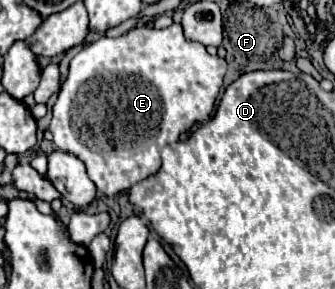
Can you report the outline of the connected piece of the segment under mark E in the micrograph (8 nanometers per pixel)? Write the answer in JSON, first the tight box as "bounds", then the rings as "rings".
{"bounds":[50,24,226,196],"rings":[[[172,24],[164,30],[136,26],[118,38],[100,36],[70,60],[66,82],[52,108],[50,132],[54,144],[86,164],[88,176],[100,192],[106,196],[126,192],[136,182],[158,172],[160,150],[166,144],[178,142],[194,124],[210,118],[224,74],[226,60],[210,56],[202,44],[186,42],[180,24]]]}

